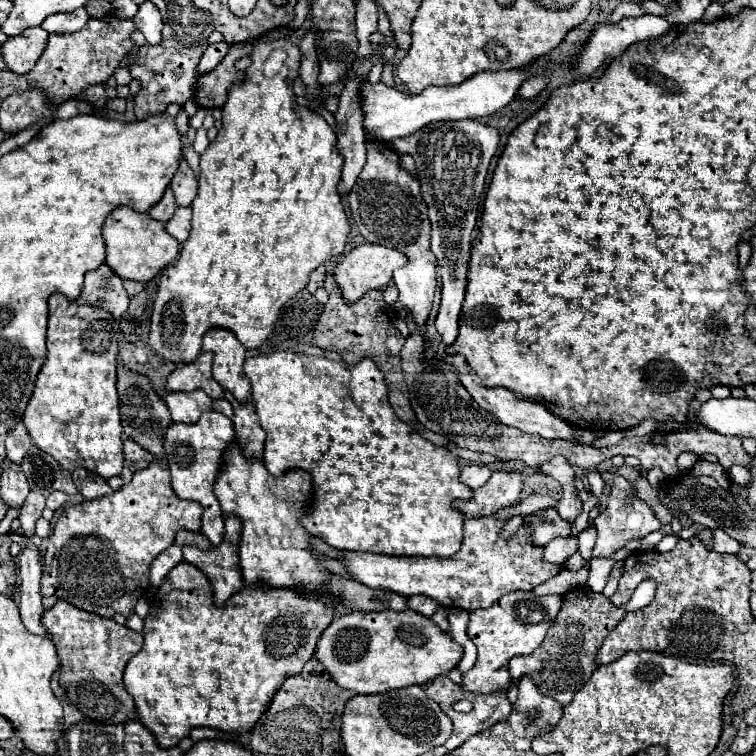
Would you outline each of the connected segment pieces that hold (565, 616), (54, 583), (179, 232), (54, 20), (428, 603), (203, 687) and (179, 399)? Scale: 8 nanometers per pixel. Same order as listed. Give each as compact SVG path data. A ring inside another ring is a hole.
M644 581L636 589L636 593L628 601L628 605L614 607L608 597L604 597L602 593L590 591L590 587L578 587L578 589L570 591L568 595L564 595L566 599L562 603L562 609L560 609L554 625L550 627L544 643L530 655L518 655L518 657L510 659L510 675L514 679L520 679L522 675L530 675L534 685L544 695L550 695L558 703L568 705L574 699L574 693L580 691L588 683L592 673L596 671L596 667L598 667L596 653L598 653L602 641L606 639L606 635L618 625L618 621L628 611L636 611L636 609L642 609L644 605L650 605L654 593L656 593L656 583ZM642 589L644 589L644 595L642 595L644 599L638 597Z
M154 461L146 469L136 471L132 481L112 495L72 505L60 513L48 539L48 549L44 553L42 595L56 595L58 599L72 603L74 607L96 613L100 617L130 617L134 613L136 601L144 597L150 585L148 573L152 561L174 543L174 535L180 529L198 533L200 517L202 505L196 501L178 499L172 491L168 469L162 469L160 463Z
M178 207L174 217L166 223L166 231L178 241L184 243L190 233L190 219L192 219L192 209L190 207Z
M84 7L72 11L72 13L56 13L56 15L50 15L48 19L44 19L42 23L42 29L46 29L48 33L76 33L80 31L88 21L88 13Z
M414 595L408 598L407 606L409 609L417 613L420 613L426 617L431 617L439 607L439 604L424 595Z
M180 563L176 565L168 577L164 579L164 583L160 585L158 589L158 595L150 607L150 613L148 617L144 619L144 645L140 649L140 653L136 653L128 665L126 665L126 671L124 671L124 687L126 691L134 697L134 703L136 703L136 713L138 713L138 721L148 727L152 731L152 735L156 737L156 743L162 747L162 749L170 749L170 747L176 747L182 737L188 737L190 731L194 727L212 727L212 729L220 729L220 731L236 731L236 733L246 733L250 731L256 721L262 717L262 713L270 707L276 691L280 689L280 685L292 677L292 675L298 675L304 667L306 661L310 661L310 657L314 655L316 651L316 643L322 635L322 631L330 625L330 621L334 619L334 613L332 609L324 603L324 601L318 601L318 599L308 599L304 597L302 593L298 593L296 589L264 589L264 585L252 585L252 587L244 587L242 591L238 591L236 595L232 595L224 607L216 607L212 603L212 585L208 581L208 577L198 571L194 565L188 565L188 563Z
M200 389L194 393L166 393L164 401L172 413L174 423L196 423L200 413L212 409L212 399Z

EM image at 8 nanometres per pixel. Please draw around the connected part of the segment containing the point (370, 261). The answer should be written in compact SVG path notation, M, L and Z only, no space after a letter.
M364 243L364 245L354 247L348 255L344 255L344 259L334 269L334 279L336 279L336 285L342 291L344 301L356 303L364 293L368 293L372 289L384 289L384 287L388 287L388 283L392 281L394 269L404 267L404 265L406 265L404 253L400 253L396 249L390 249L390 247L384 247L384 245Z

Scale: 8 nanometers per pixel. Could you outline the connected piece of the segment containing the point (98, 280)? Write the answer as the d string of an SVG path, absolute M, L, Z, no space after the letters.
M100 265L84 279L80 303L106 309L114 317L120 317L128 310L128 293L124 291L124 281L112 273L108 265Z

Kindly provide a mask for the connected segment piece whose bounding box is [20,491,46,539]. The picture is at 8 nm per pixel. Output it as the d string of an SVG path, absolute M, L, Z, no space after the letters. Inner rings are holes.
M30 491L30 495L26 497L26 501L24 501L24 505L22 505L20 523L22 523L22 531L24 531L24 537L26 537L26 539L30 539L30 537L34 535L34 525L36 525L36 521L42 517L44 501L46 501L44 495Z

